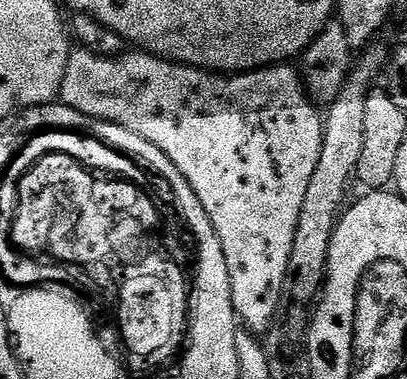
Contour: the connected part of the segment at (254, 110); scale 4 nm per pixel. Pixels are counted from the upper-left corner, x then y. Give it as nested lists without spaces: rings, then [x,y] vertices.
[[[73,50],[69,53],[69,61],[67,62],[67,70],[63,74],[63,82],[61,83],[61,91],[59,93],[60,103],[65,104],[71,110],[75,110],[79,114],[84,116],[90,116],[96,120],[102,120],[103,122],[111,122],[115,126],[123,126],[127,130],[131,130],[131,134],[139,134],[139,138],[147,138],[147,142],[151,142],[159,150],[163,150],[163,154],[167,154],[167,158],[171,158],[173,163],[173,171],[178,177],[187,185],[191,190],[195,190],[195,198],[199,198],[199,202],[203,202],[203,210],[207,210],[207,218],[211,218],[211,226],[215,230],[215,234],[219,238],[219,246],[223,246],[223,258],[227,262],[227,274],[231,274],[231,298],[233,299],[233,305],[237,311],[238,321],[248,331],[254,334],[262,334],[273,324],[273,315],[278,312],[282,307],[281,300],[286,295],[285,293],[285,279],[287,278],[288,262],[292,254],[292,246],[295,242],[296,227],[300,224],[300,210],[304,208],[304,199],[307,195],[308,186],[311,183],[312,174],[315,172],[316,166],[319,164],[320,152],[323,150],[324,136],[325,136],[325,120],[323,119],[323,112],[320,107],[315,103],[312,96],[309,95],[309,91],[305,88],[305,81],[300,71],[296,72],[295,69],[289,68],[288,63],[282,62],[274,64],[272,66],[266,66],[256,70],[250,70],[248,72],[242,72],[240,74],[218,74],[212,70],[206,70],[203,68],[191,68],[188,64],[178,64],[171,60],[166,60],[160,56],[154,56],[144,50],[129,50],[126,51],[123,56],[100,56],[94,52],[86,52],[84,50]]]

